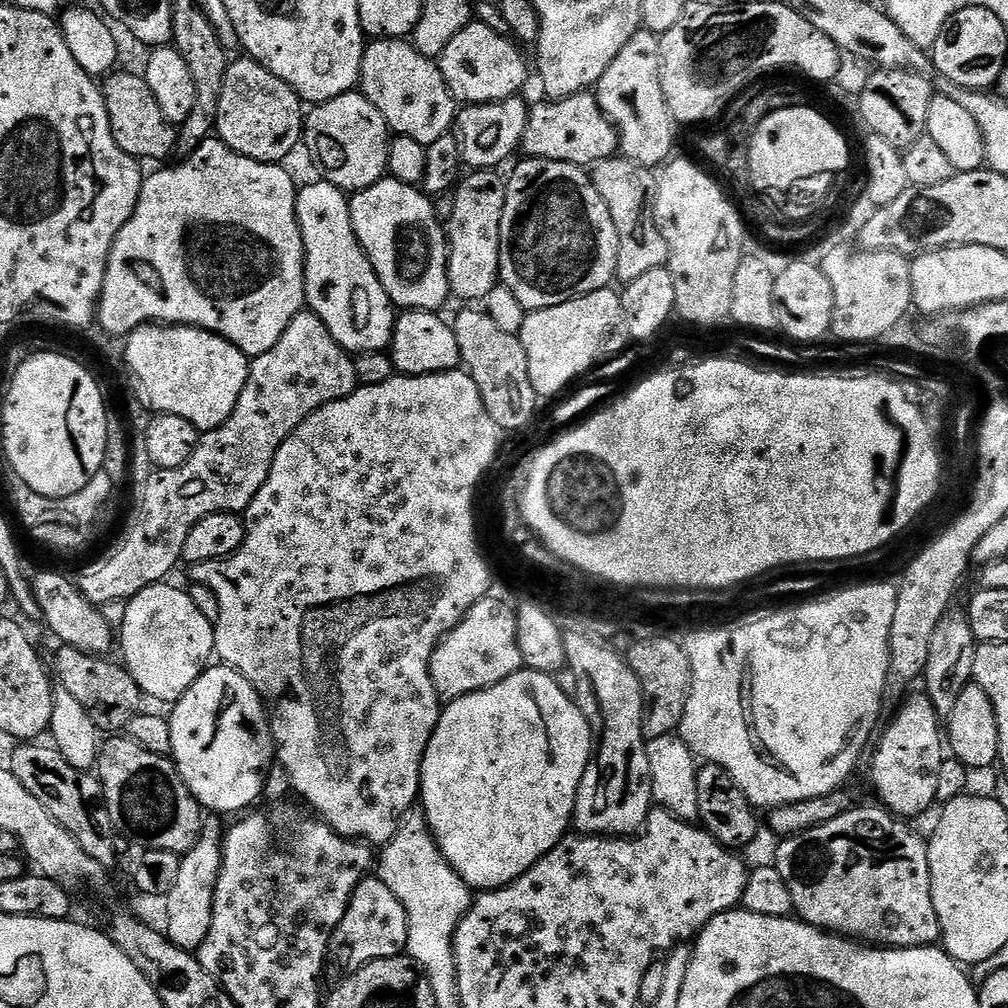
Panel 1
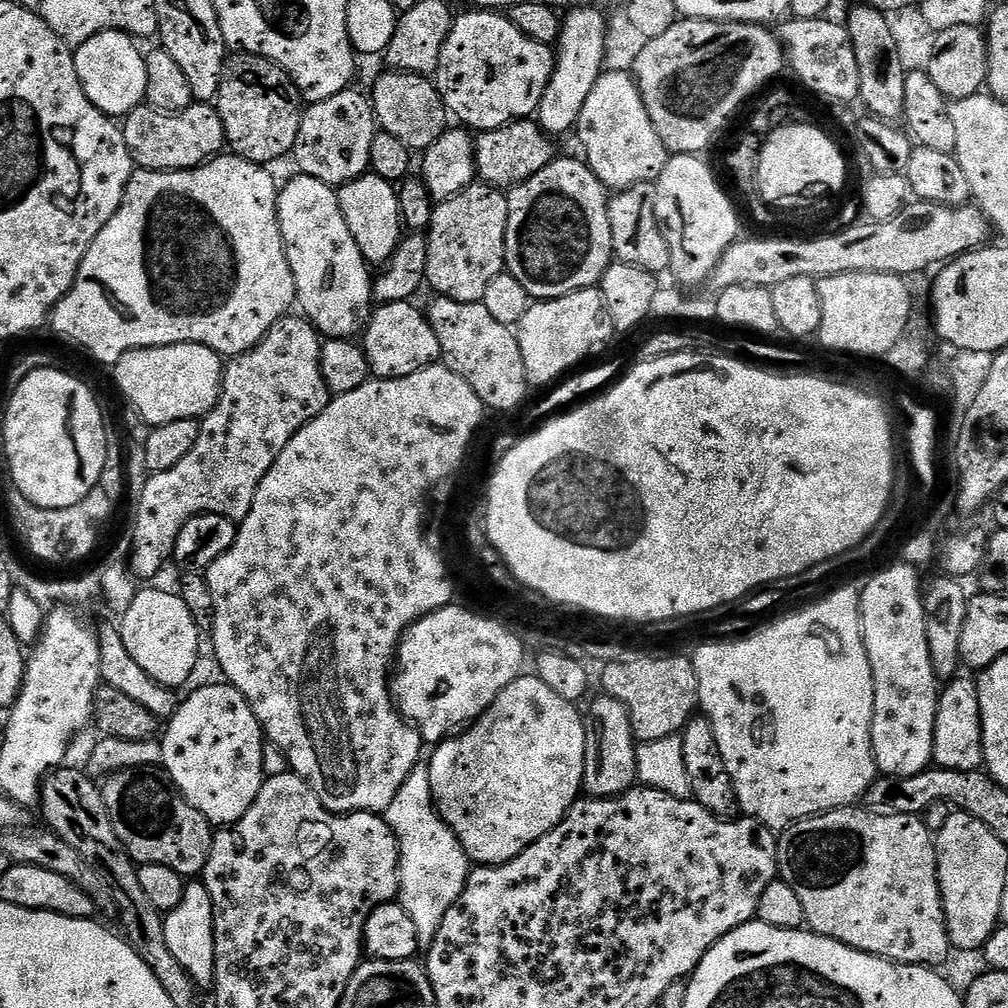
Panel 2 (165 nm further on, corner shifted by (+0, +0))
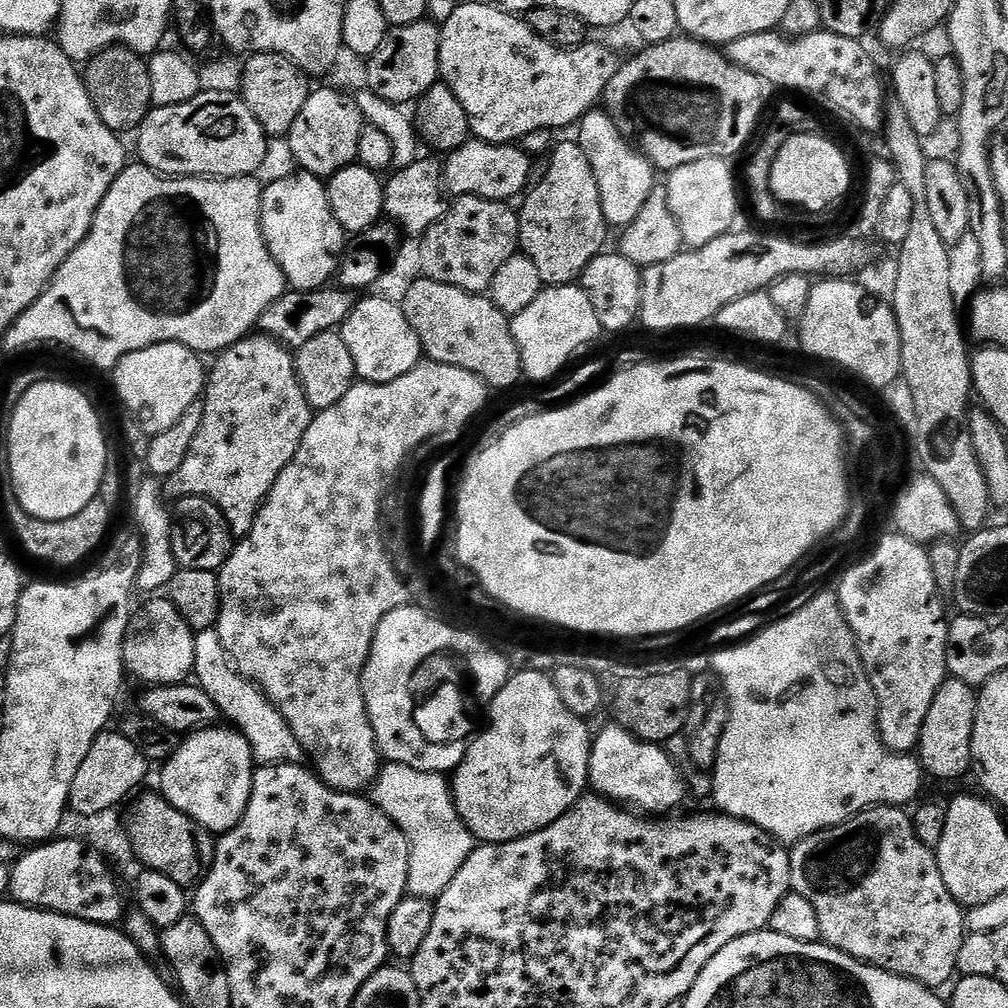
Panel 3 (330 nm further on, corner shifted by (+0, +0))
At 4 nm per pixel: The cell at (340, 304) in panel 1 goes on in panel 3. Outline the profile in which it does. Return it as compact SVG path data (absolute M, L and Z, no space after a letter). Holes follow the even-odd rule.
M303 170L297 173L264 188L260 199L260 225L266 246L282 270L287 287L309 292L325 287L335 277L340 257L344 255L346 233L334 218L325 181Z

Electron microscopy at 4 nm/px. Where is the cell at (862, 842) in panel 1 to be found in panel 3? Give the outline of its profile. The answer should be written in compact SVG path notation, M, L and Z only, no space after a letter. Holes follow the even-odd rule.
M903 807L870 808L838 826L802 838L791 845L790 874L791 891L802 894L818 910L820 940L831 948L933 990L940 990L957 975L958 950L962 950L966 935L965 909L946 890L935 851L918 842L911 815Z

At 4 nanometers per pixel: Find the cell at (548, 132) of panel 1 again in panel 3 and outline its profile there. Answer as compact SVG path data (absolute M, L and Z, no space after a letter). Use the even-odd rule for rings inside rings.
M469 138L460 148L447 153L445 160L448 161L442 164L442 188L452 198L477 196L486 200L512 202L516 195L519 197L529 187L533 157L527 156L515 143L491 144Z

